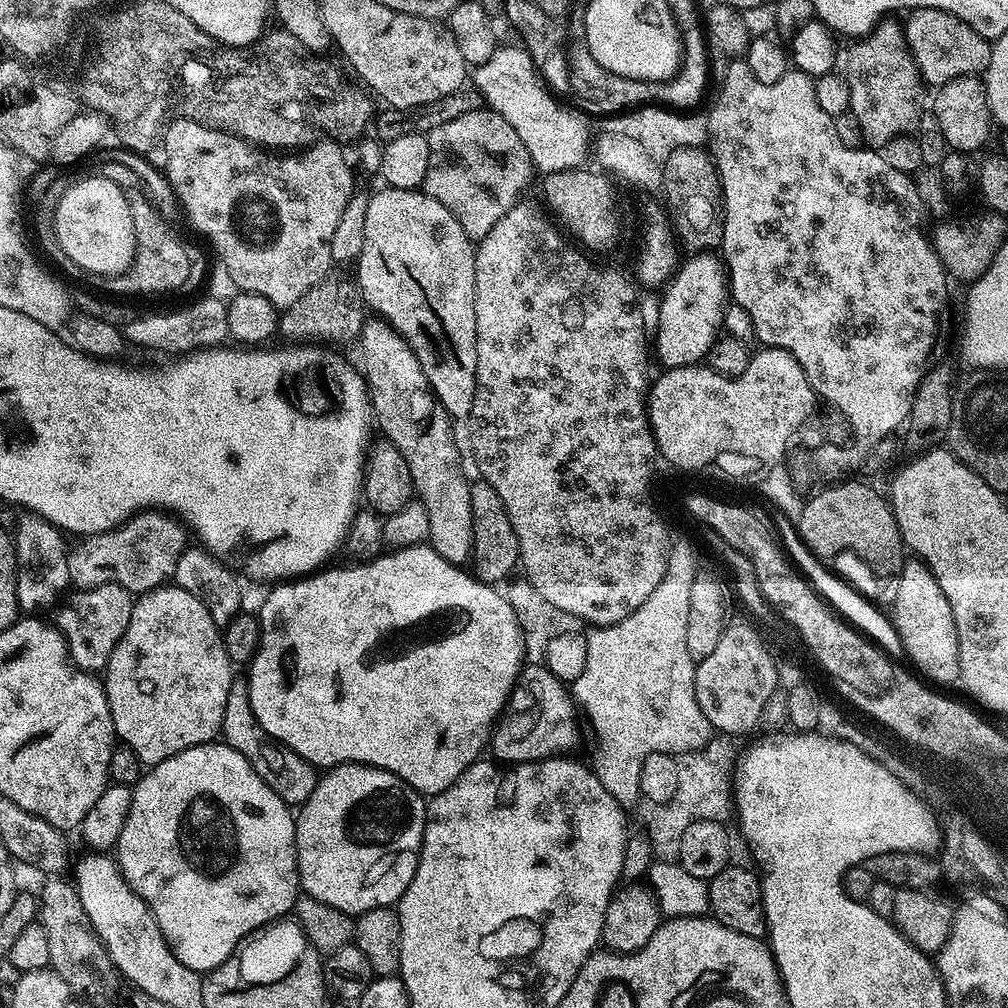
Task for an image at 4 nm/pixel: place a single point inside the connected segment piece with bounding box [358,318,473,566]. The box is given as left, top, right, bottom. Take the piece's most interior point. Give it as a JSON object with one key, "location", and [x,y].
{"location":[410,416]}

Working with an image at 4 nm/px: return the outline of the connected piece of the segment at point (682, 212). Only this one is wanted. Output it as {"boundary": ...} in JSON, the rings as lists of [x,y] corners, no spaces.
{"boundary":[[[688,147],[674,150],[665,162],[662,193],[668,199],[672,212],[676,215],[674,224],[679,241],[690,248],[689,251],[709,251],[720,247],[724,233],[724,192],[720,188],[720,175],[711,155],[703,147]]]}

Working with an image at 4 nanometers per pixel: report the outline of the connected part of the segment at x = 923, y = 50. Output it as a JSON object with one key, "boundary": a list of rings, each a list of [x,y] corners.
{"boundary":[[[914,8],[907,16],[908,21],[902,24],[904,37],[925,85],[939,86],[954,78],[980,76],[990,66],[992,44],[962,18],[937,8]]]}

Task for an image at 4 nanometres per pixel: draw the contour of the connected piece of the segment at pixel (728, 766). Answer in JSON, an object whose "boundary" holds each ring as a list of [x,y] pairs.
{"boundary":[[[718,734],[699,752],[685,753],[678,767],[677,791],[669,804],[674,808],[684,808],[684,816],[690,816],[693,821],[705,818],[729,823],[728,820],[735,815],[735,769],[744,742],[743,737]]]}

